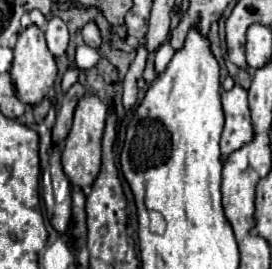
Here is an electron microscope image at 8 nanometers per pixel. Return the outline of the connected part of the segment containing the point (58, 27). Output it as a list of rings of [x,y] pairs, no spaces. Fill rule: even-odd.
[[[53,16],[53,18],[47,22],[45,38],[47,38],[47,46],[49,46],[49,50],[51,50],[53,56],[59,58],[59,56],[65,54],[67,44],[69,44],[69,32],[67,32],[65,22],[63,22],[59,16]]]

